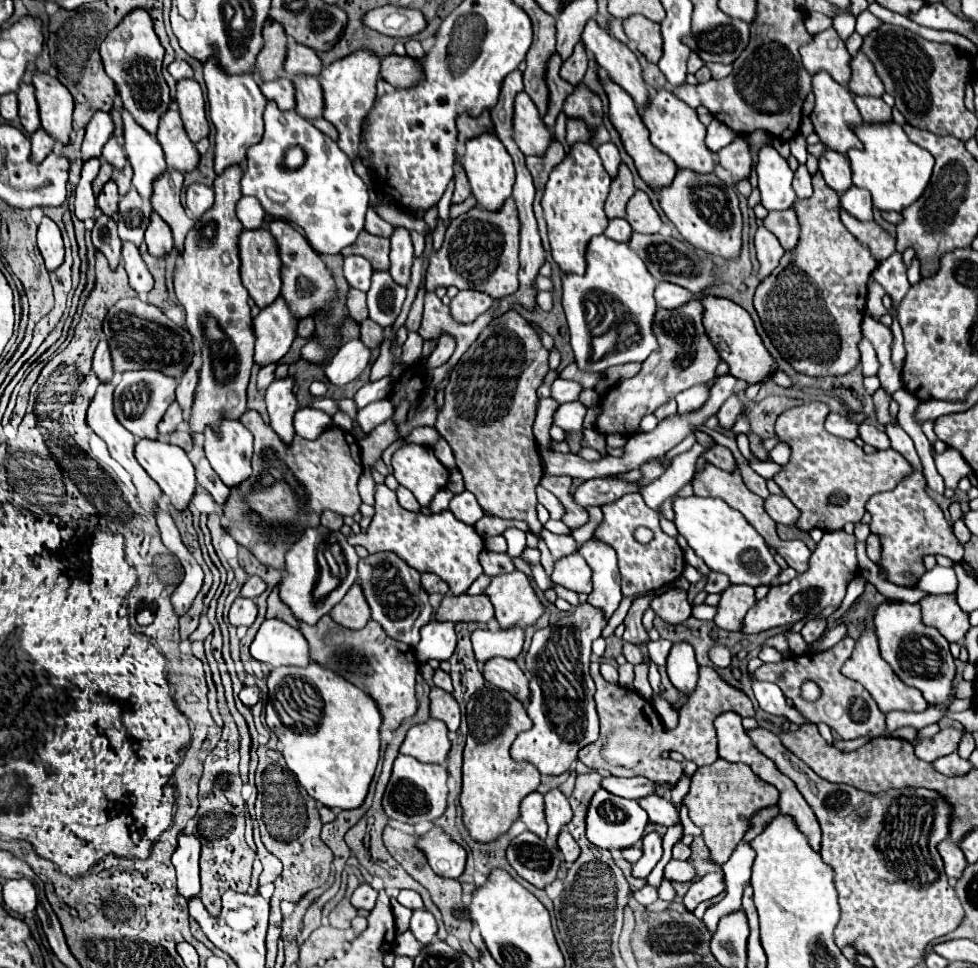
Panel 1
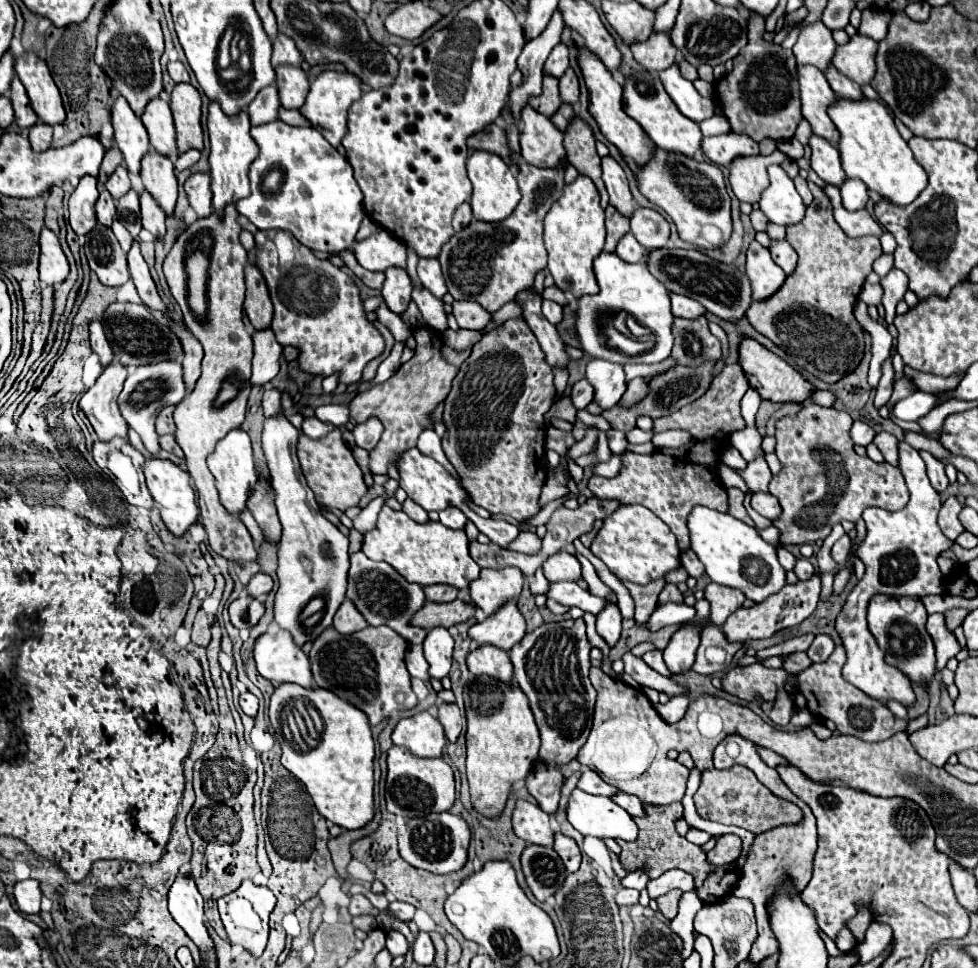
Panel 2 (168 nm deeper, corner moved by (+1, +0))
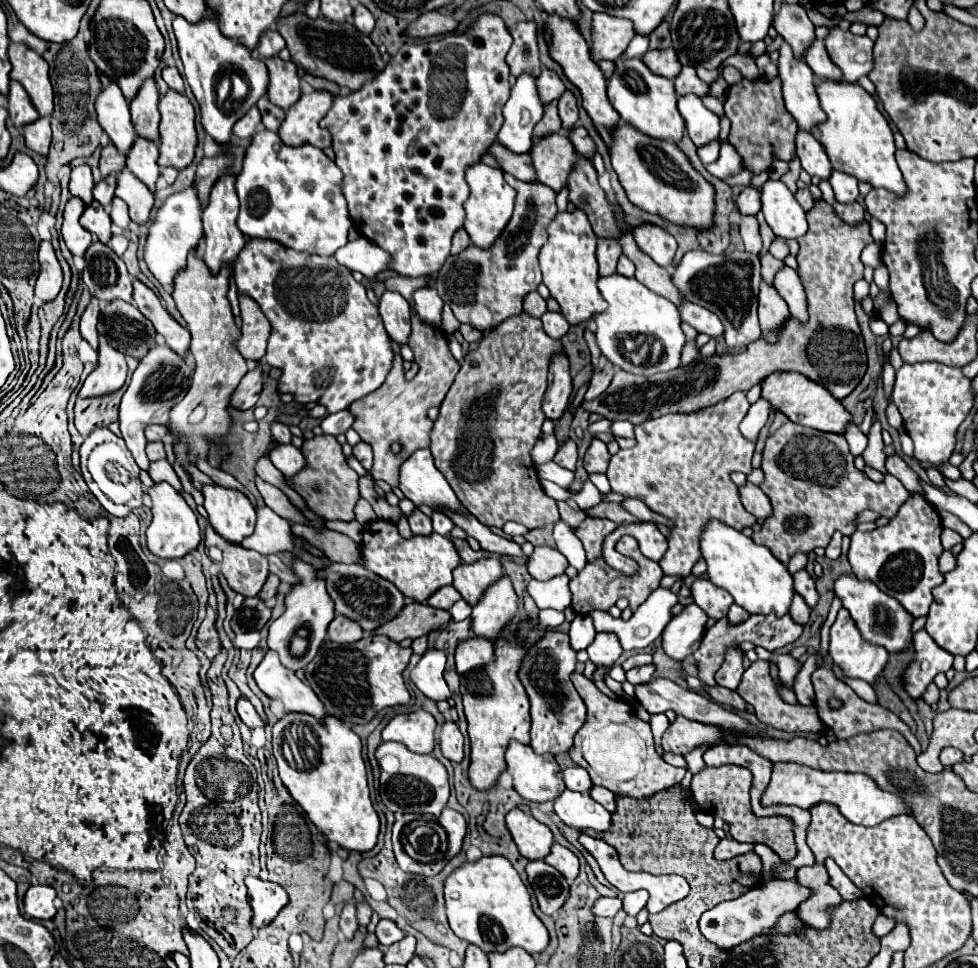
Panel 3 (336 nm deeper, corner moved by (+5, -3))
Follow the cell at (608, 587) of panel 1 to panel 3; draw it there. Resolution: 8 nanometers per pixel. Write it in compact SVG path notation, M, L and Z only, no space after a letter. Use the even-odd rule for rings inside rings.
M598 632L594 642L586 650L588 650L590 660L596 666L612 666L622 654L622 646L616 634L608 634L608 632Z

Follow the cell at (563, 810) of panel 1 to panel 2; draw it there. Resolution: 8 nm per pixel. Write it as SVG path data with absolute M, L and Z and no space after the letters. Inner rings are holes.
M540 761L534 765L534 771L530 771L530 775L526 777L528 793L538 801L538 805L546 813L554 813L558 809L562 783L564 783L564 777L558 771L558 767L552 767Z

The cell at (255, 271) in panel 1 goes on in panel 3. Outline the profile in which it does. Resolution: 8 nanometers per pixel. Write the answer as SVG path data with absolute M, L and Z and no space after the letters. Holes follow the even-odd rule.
M240 294L240 316L242 336L238 340L238 350L246 360L258 362L266 352L270 322L264 314L260 314L260 306L246 294Z

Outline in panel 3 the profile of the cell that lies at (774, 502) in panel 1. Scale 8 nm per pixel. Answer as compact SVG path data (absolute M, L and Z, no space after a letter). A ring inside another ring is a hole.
M746 482L746 484L740 488L740 498L742 498L744 508L746 508L750 514L754 514L756 518L764 520L764 518L768 518L768 516L772 514L772 504L770 504L768 496L766 496L758 486Z

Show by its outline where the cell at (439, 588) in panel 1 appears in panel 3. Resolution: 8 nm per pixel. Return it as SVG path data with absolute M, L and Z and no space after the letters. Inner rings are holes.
M444 586L444 588L436 590L436 592L426 600L426 604L428 604L428 606L434 606L434 608L450 610L450 606L452 606L456 600L460 600L460 598L462 598L462 596L460 596L460 592L458 592L454 586Z

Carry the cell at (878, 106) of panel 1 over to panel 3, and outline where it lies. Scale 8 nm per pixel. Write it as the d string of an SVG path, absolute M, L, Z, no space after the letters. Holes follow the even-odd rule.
M816 40L810 48L806 56L806 64L812 68L812 72L816 74L816 78L820 80L832 80L832 82L840 82L842 80L842 72L840 68L834 66L834 62L830 62L828 52L824 48L824 42Z

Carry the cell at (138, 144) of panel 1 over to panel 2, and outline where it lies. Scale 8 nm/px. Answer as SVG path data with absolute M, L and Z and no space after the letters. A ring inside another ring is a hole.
M118 95L112 105L112 127L114 127L114 137L118 143L118 149L122 151L124 161L128 165L128 171L132 175L138 175L140 159L150 149L150 141L148 141L148 133L146 133L142 121L130 111L130 107L122 95Z

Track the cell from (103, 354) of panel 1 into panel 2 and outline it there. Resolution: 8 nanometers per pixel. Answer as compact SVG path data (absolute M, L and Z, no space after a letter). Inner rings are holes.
M94 319L94 323L90 325L90 345L92 349L98 353L100 357L100 363L106 367L108 363L112 363L112 349L110 349L110 343L104 335L104 329L102 329L102 323L100 319Z

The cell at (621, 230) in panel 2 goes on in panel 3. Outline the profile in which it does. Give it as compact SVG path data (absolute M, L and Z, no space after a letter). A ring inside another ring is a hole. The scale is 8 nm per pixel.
M598 238L598 264L600 264L600 274L614 274L616 270L616 262L622 254L622 248L618 244L616 238Z

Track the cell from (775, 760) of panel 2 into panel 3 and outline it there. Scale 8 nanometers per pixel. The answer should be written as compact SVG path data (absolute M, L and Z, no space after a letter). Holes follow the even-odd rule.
M778 762L772 770L772 780L762 796L764 806L768 804L794 804L800 808L810 808L818 802L832 802L840 808L840 812L854 824L864 826L876 826L884 818L892 818L896 814L910 814L910 810L904 806L904 802L890 794L880 790L872 778L864 774L844 774L844 772L822 772L814 770L802 764L794 762Z

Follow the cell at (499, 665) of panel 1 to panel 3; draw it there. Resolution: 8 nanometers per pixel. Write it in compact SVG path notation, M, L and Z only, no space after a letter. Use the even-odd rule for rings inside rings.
M474 636L470 640L460 642L460 646L456 648L456 670L458 674L464 674L472 668L492 664L494 658L494 644L490 640Z

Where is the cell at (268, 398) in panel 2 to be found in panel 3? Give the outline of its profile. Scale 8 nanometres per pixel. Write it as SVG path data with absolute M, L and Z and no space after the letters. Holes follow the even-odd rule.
M274 420L274 422L270 424L270 430L272 430L272 436L276 438L276 442L278 442L278 444L288 444L288 442L290 442L290 438L292 438L292 434L290 434L288 426L286 426L286 424L282 424L282 422L278 422L278 420Z

